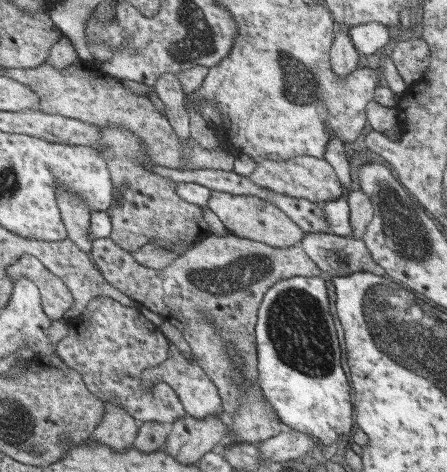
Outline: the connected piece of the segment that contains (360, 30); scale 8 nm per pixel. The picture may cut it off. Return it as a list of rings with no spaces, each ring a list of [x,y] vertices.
[[[366,23],[348,28],[348,37],[360,54],[380,53],[382,46],[389,42],[386,27],[380,23]]]

